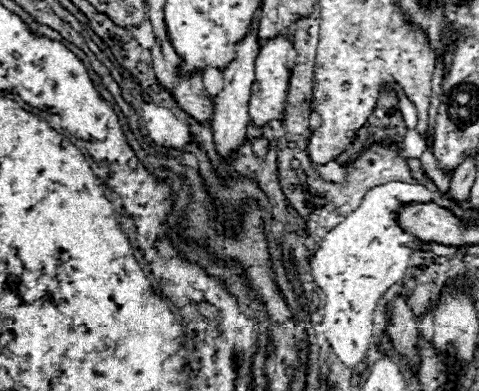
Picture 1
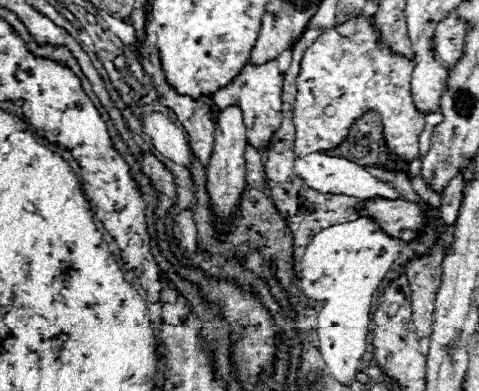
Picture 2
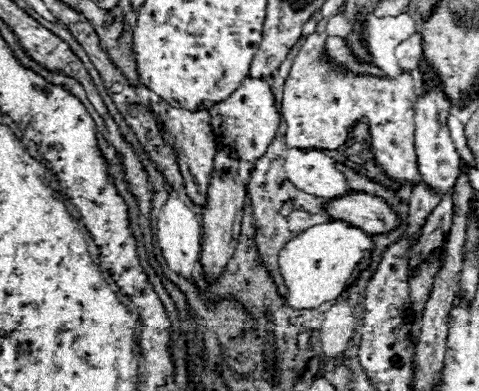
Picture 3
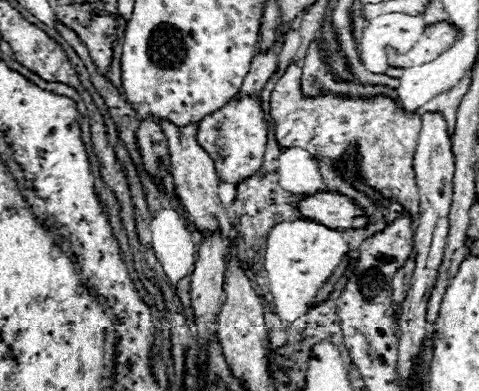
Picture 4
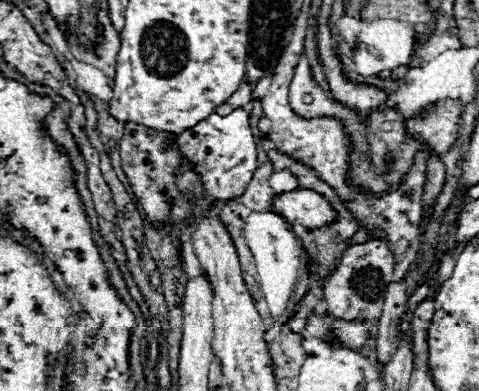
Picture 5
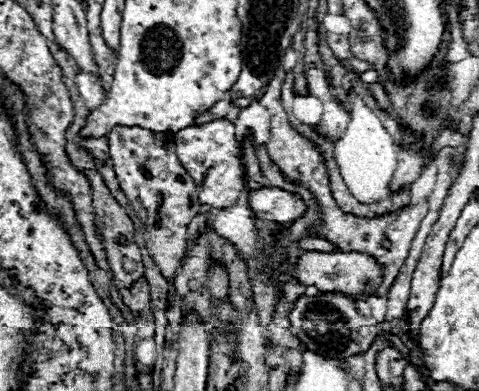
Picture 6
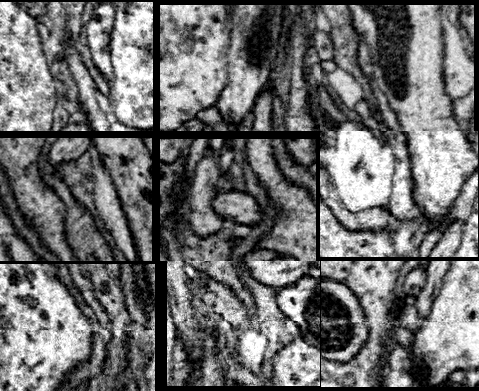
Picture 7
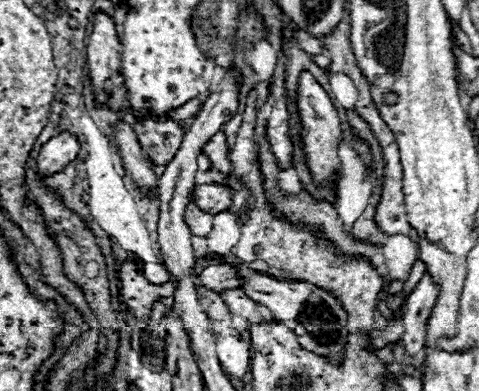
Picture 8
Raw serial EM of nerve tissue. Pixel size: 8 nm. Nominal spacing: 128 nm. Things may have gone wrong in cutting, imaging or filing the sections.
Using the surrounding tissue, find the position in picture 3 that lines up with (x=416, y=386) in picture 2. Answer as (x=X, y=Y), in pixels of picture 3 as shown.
(x=416, y=386)

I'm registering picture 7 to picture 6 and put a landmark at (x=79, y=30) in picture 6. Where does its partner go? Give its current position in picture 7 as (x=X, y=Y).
(x=72, y=31)

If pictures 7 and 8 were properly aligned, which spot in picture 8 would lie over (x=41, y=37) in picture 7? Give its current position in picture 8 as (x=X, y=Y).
(x=48, y=36)

